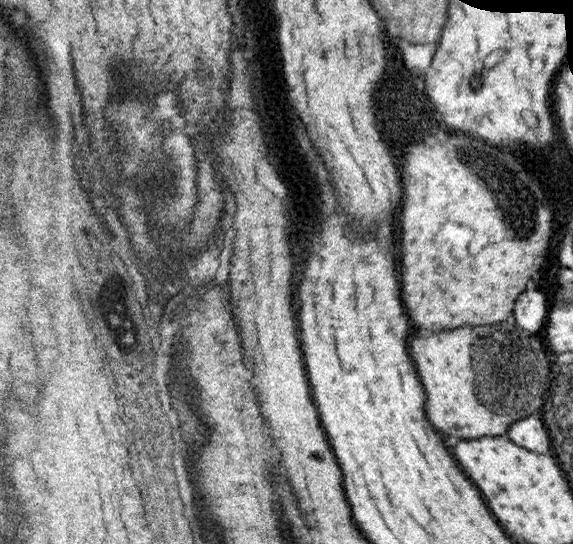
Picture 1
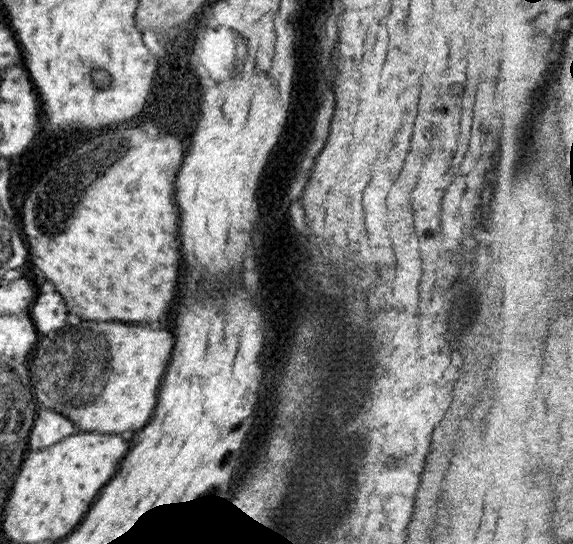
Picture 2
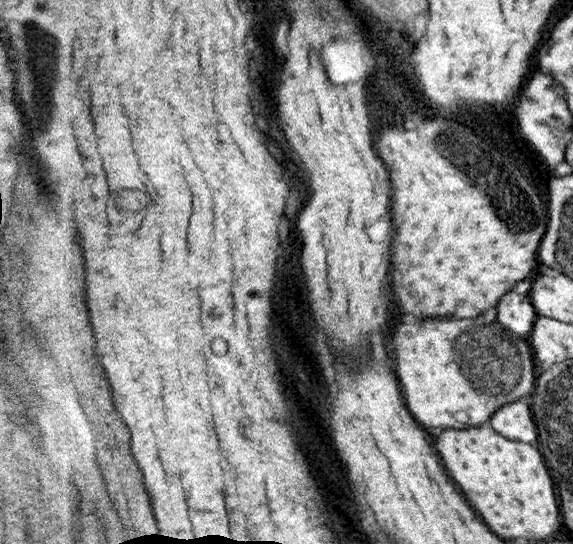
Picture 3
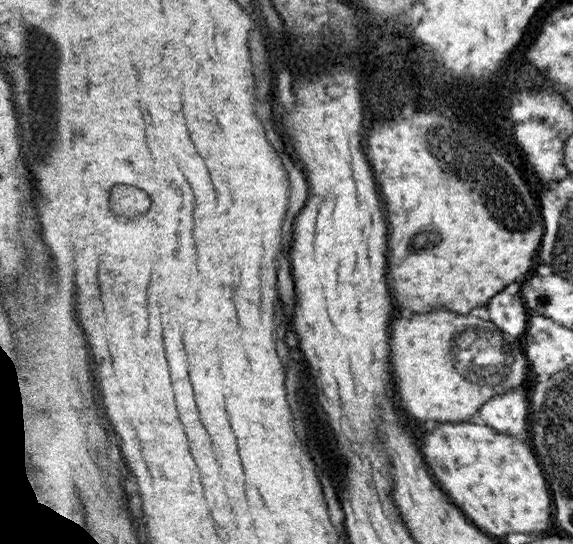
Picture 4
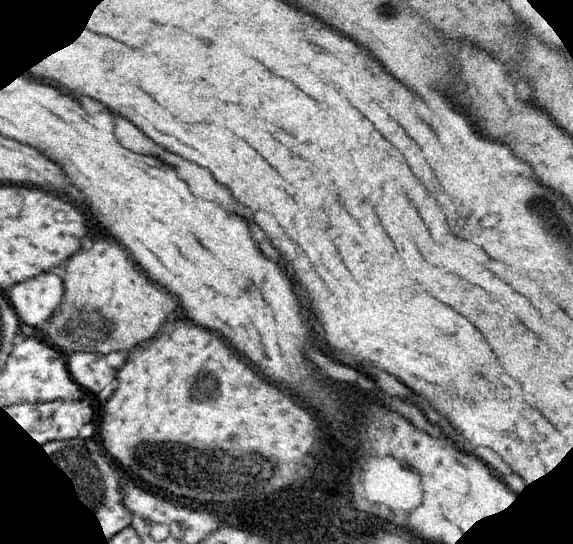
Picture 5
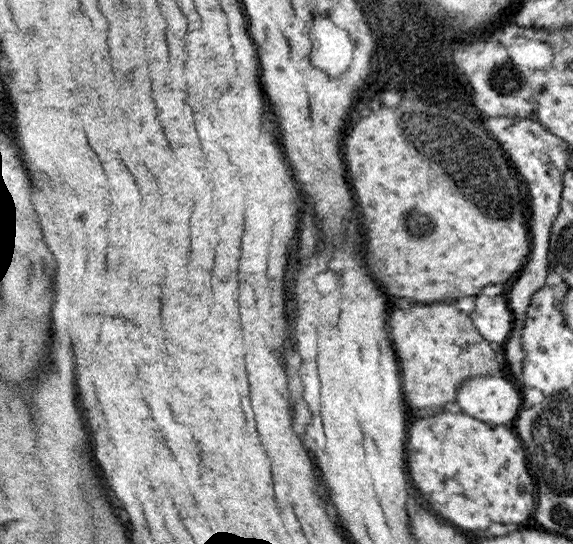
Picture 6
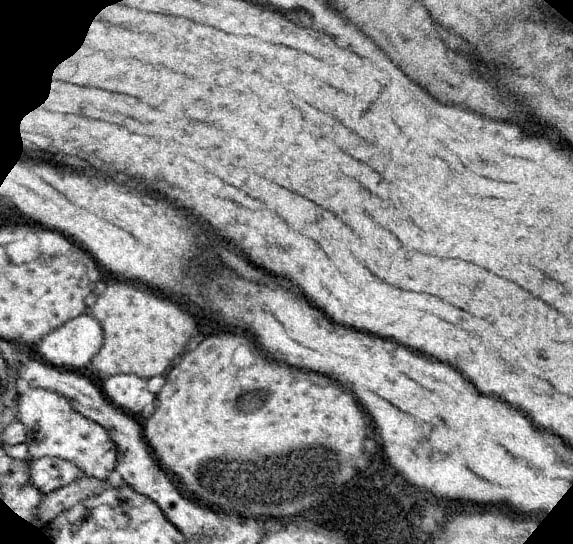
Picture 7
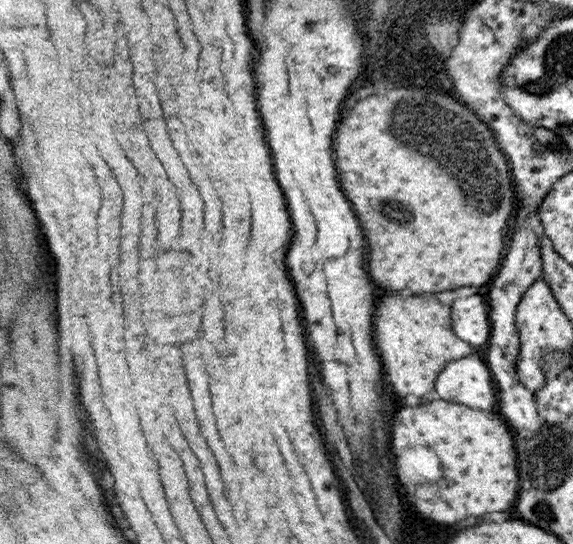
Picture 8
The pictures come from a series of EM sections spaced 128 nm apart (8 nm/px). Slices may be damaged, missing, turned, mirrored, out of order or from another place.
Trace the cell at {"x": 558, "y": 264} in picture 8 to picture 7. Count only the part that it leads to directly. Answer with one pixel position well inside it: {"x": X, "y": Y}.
{"x": 52, "y": 503}

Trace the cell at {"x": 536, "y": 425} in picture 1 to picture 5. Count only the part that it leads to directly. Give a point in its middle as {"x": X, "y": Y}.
{"x": 34, "y": 302}

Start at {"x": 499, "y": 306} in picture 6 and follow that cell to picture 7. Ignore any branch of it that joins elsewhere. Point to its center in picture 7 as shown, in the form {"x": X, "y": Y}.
{"x": 128, "y": 394}

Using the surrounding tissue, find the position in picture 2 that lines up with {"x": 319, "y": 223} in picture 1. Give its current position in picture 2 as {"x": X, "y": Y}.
{"x": 253, "y": 223}

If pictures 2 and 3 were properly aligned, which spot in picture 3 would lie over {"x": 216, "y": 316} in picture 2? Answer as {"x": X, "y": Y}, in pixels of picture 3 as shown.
{"x": 356, "y": 316}

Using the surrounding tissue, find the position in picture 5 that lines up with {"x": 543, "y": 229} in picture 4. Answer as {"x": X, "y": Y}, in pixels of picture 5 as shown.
{"x": 112, "y": 465}

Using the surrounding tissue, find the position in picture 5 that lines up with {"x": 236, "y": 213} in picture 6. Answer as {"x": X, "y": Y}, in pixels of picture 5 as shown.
{"x": 363, "y": 287}

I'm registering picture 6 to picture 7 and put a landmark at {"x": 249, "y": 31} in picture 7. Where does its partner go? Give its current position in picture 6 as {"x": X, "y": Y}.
{"x": 125, "y": 455}

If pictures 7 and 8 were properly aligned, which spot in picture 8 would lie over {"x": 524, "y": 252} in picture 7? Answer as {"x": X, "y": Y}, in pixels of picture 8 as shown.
{"x": 119, "y": 102}

